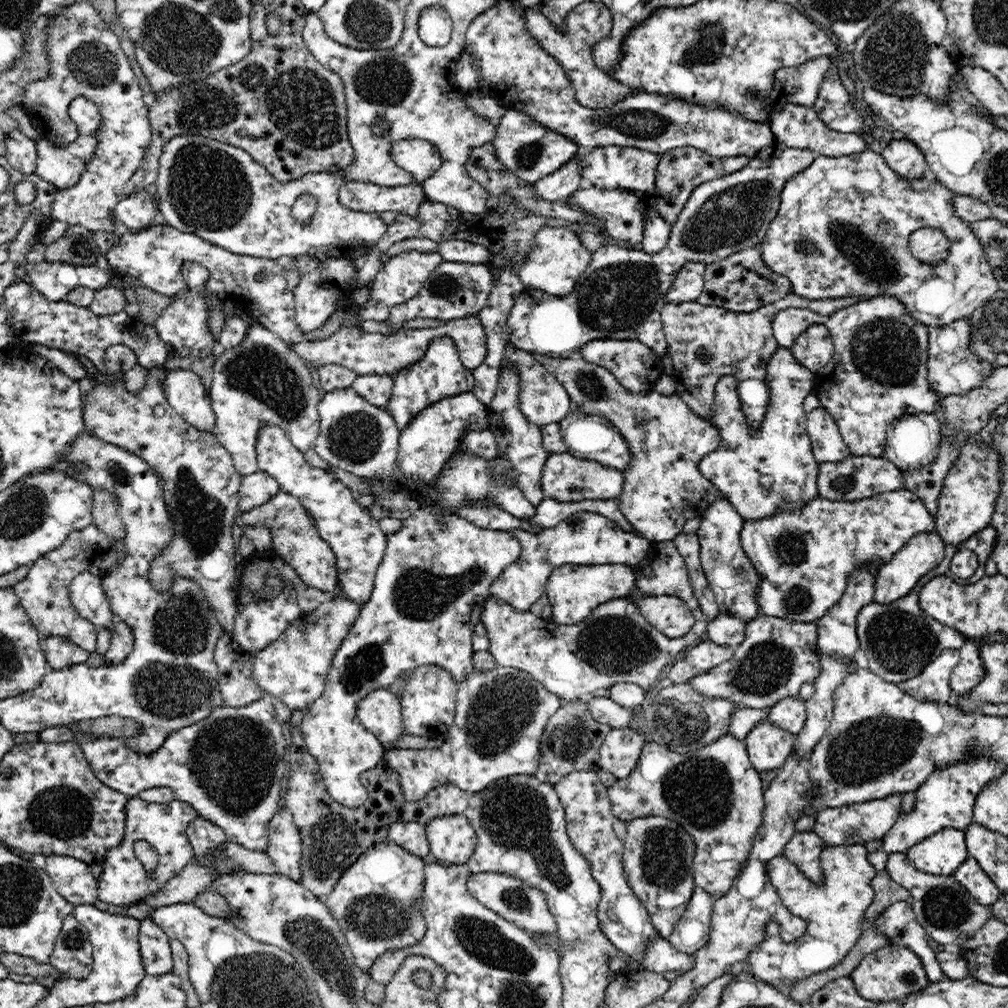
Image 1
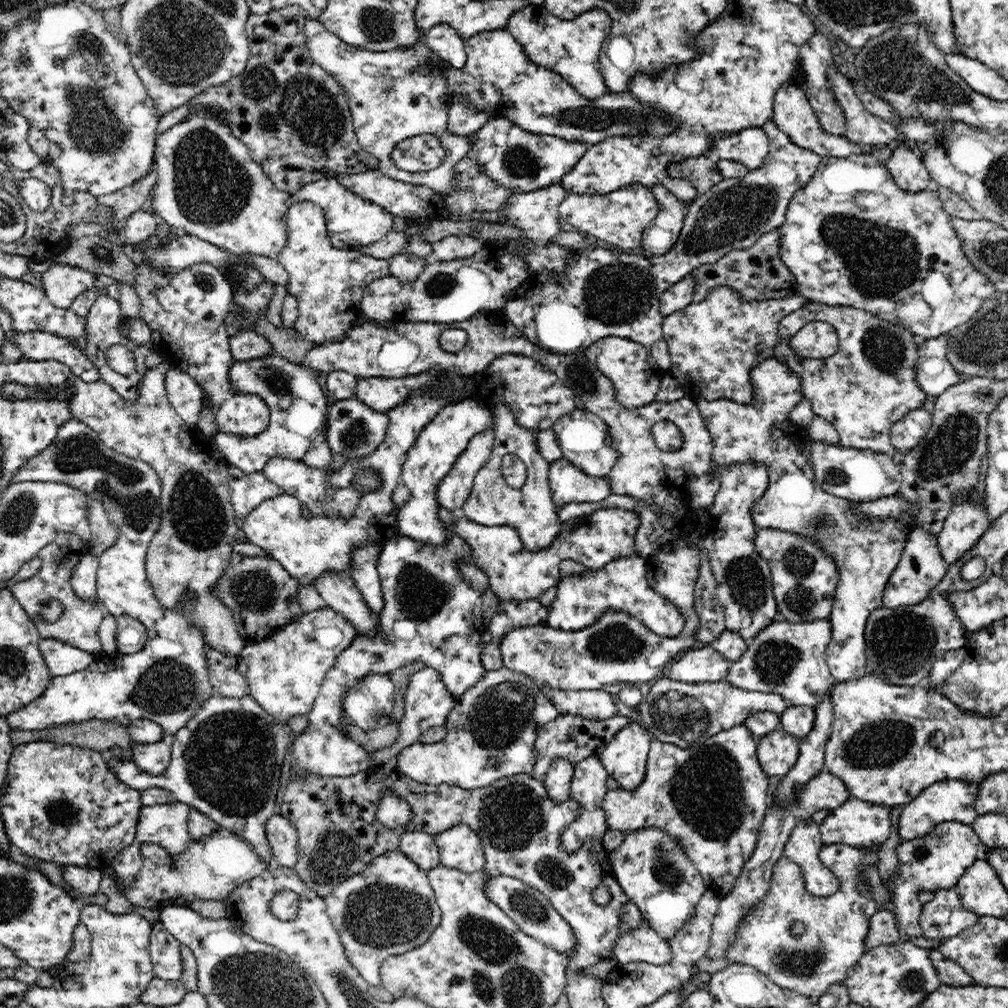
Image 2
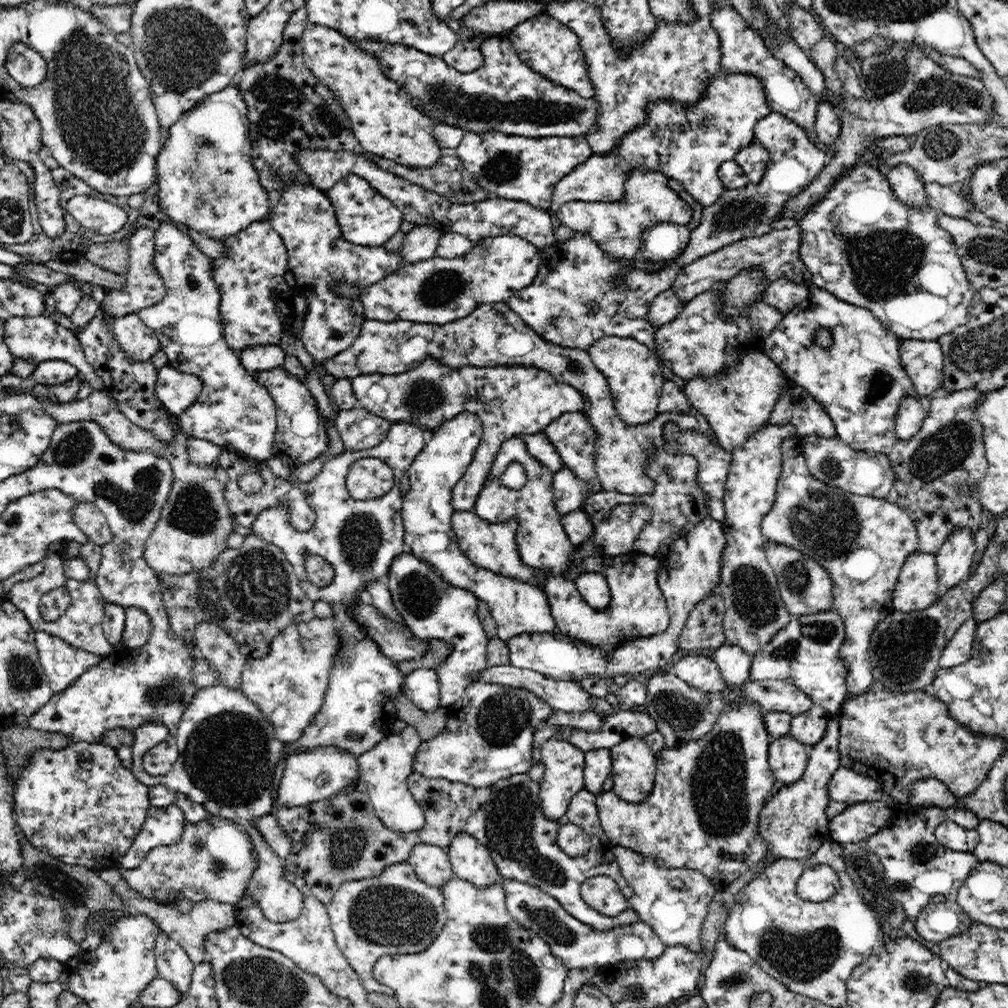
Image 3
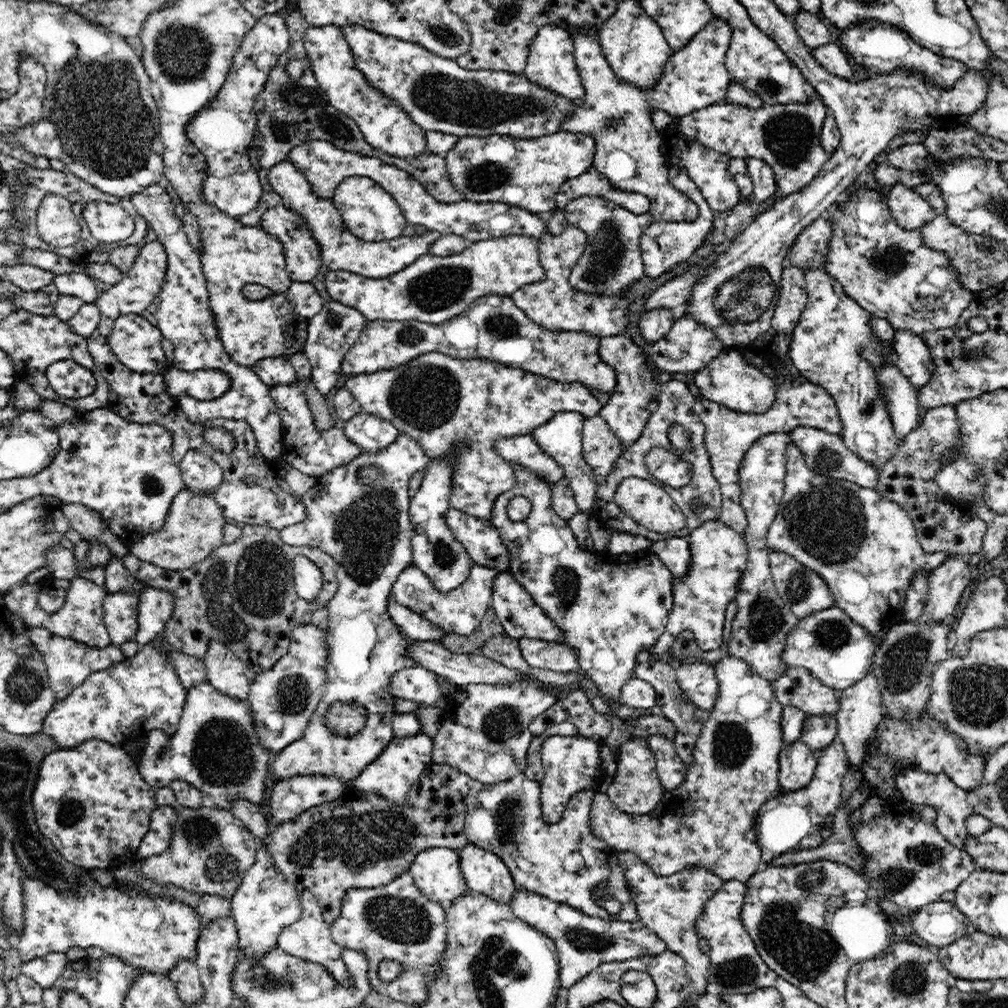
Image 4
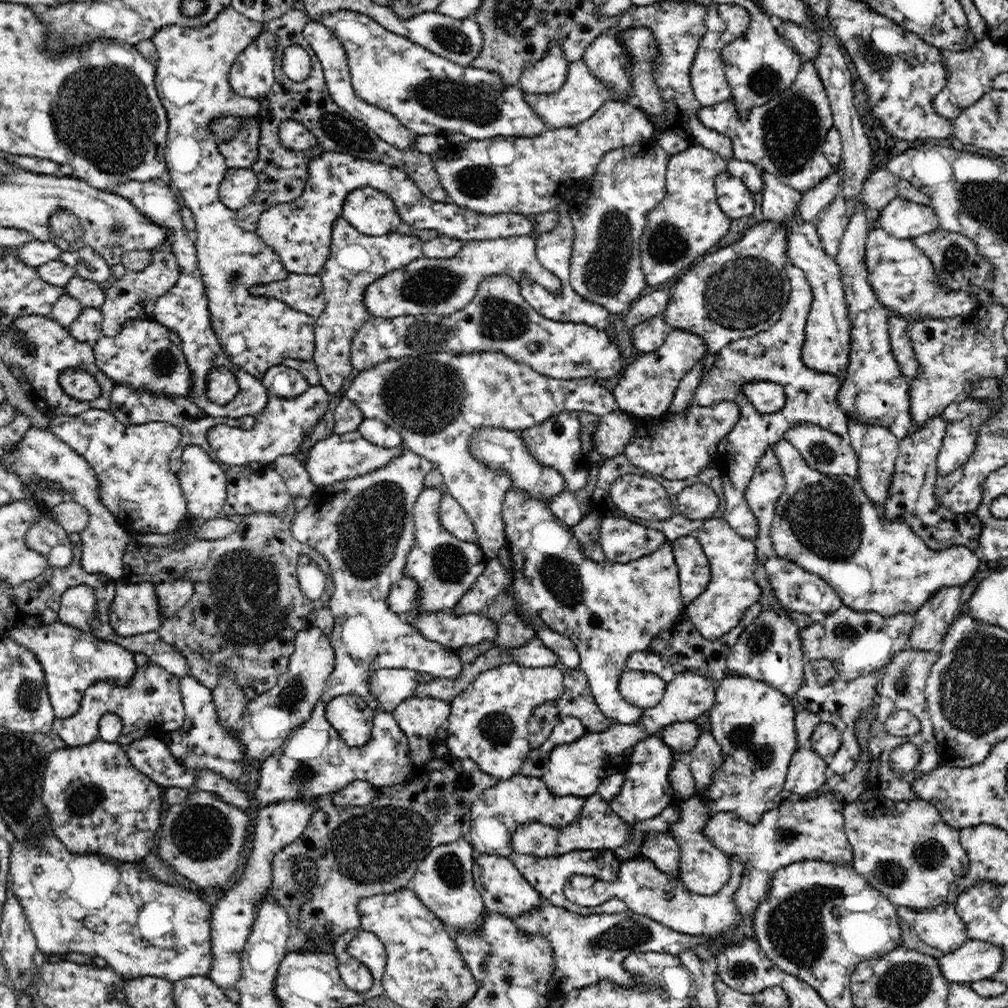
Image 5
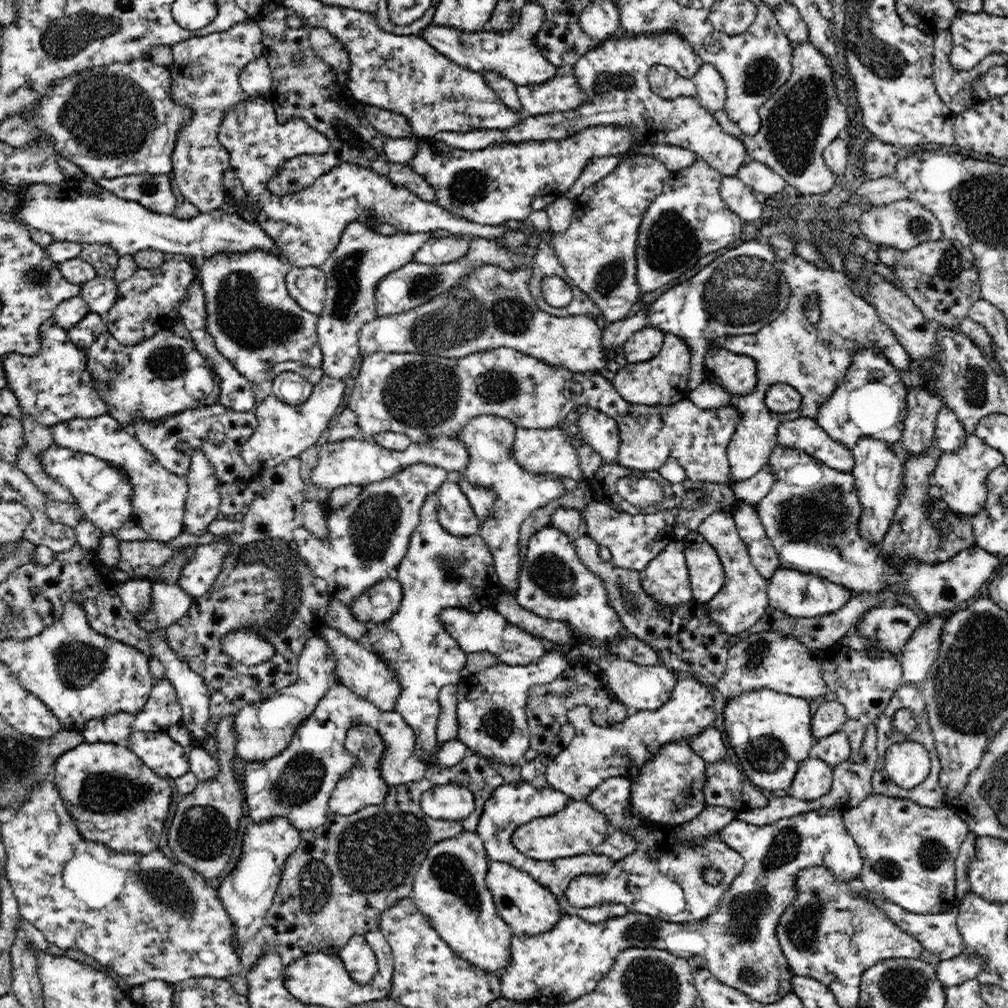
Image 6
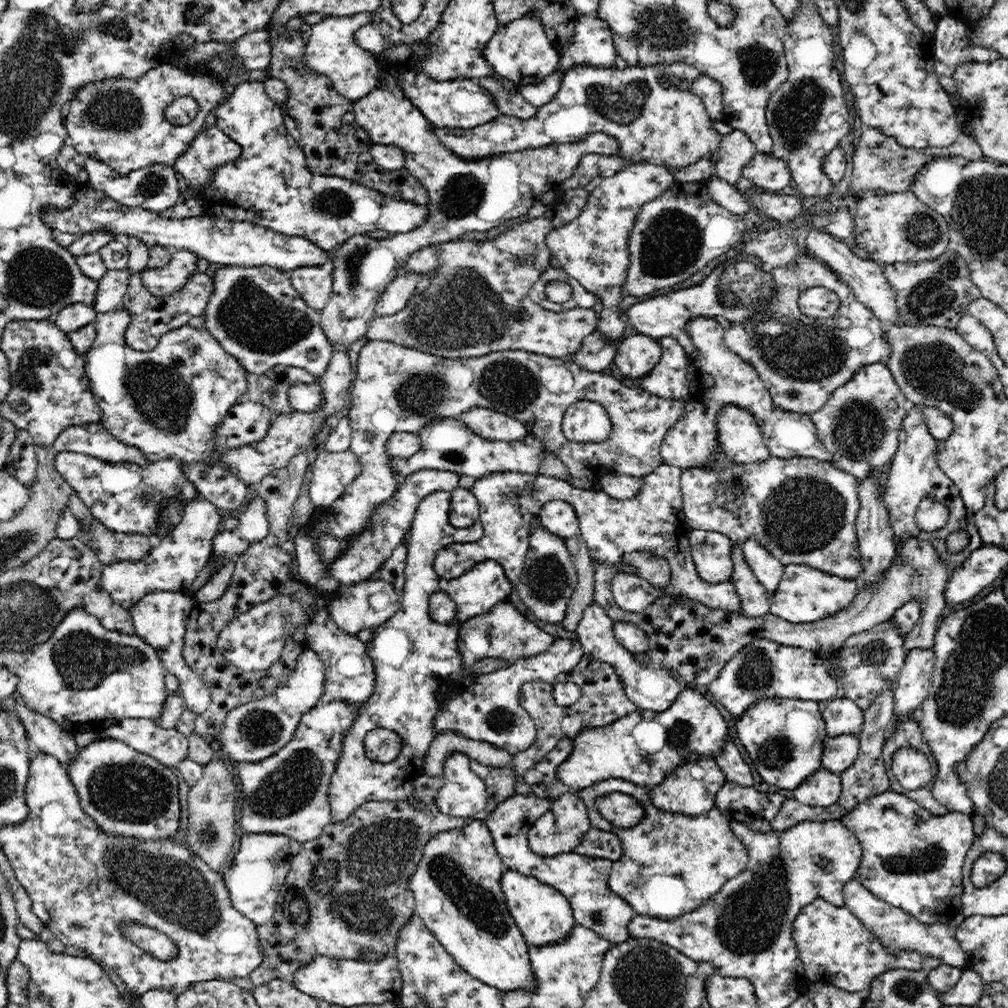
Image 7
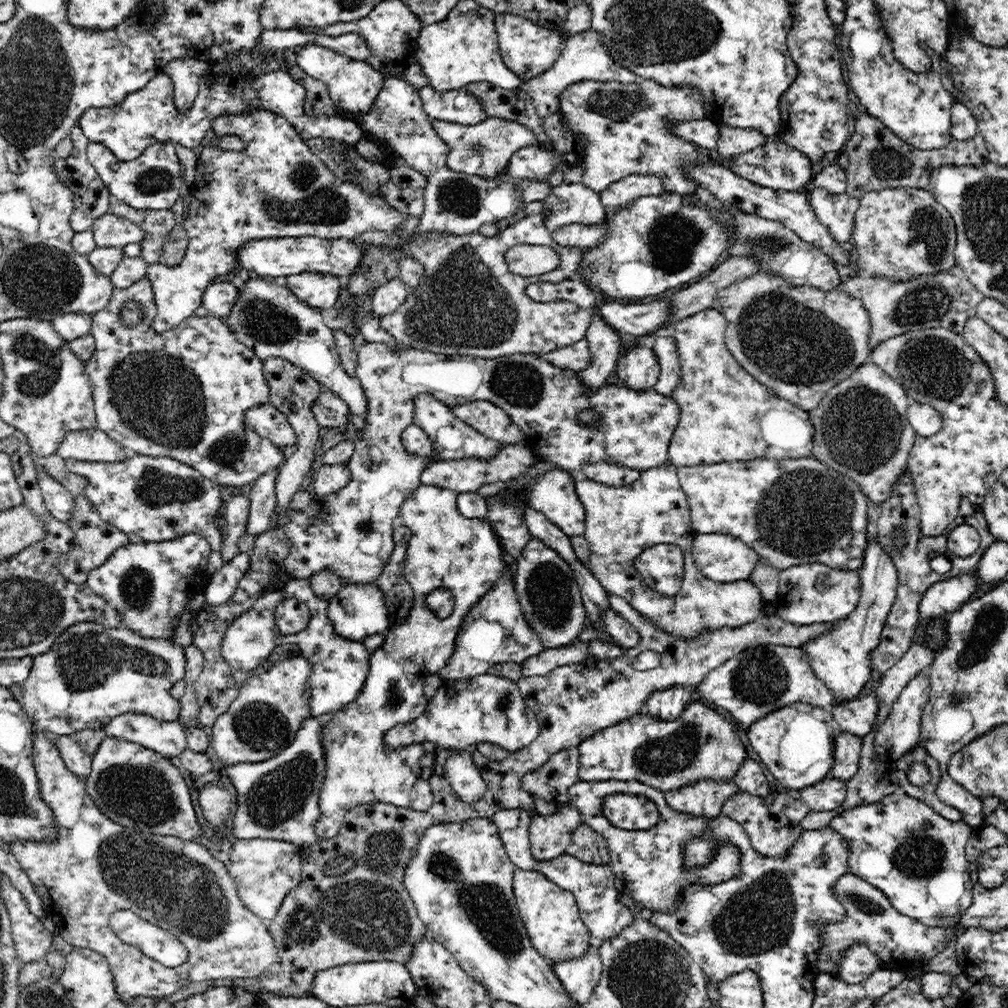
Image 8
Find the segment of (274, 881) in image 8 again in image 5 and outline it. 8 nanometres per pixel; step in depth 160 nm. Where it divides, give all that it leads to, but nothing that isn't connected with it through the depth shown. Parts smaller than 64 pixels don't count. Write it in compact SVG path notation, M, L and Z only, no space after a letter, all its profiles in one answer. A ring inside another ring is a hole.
M332 795L316 798L314 802L305 804L301 800L276 803L259 809L258 818L254 822L254 848L250 852L248 868L238 884L234 884L222 900L216 902L212 908L211 948L214 953L215 966L208 976L225 991L232 988L241 978L241 962L244 947L258 920L259 903L267 898L272 884L272 864L275 862L276 852L284 850L288 844L300 838L304 828L308 827L310 817L323 805L332 801Z

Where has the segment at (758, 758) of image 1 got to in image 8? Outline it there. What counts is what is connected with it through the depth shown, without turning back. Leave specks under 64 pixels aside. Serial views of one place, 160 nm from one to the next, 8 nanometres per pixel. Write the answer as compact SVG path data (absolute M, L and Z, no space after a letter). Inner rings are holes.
M828 776L823 781L799 791L801 801L810 811L826 812L836 810L844 802L847 786L844 781Z

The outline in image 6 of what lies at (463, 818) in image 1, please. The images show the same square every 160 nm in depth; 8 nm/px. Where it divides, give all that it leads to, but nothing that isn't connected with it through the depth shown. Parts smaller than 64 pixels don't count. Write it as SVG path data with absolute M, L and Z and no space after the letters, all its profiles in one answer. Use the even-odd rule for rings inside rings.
M491 861L486 883L495 898L499 915L514 935L542 935L552 930L562 918L559 898L539 881L532 879L532 876L510 864Z

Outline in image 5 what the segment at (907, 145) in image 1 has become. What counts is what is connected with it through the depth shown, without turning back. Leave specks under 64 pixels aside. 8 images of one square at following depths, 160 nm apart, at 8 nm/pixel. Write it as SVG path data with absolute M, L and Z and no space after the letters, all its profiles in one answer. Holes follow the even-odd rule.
M896 195L880 212L881 230L897 239L915 239L930 234L939 227L939 220L932 207L903 199Z

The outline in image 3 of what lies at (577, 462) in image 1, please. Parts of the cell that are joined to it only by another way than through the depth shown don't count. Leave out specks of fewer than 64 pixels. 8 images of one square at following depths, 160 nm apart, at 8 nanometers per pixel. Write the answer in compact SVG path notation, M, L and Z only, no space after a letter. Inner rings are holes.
M562 465L559 471L553 473L553 494L557 511L565 515L580 509L582 503L594 493L568 467Z

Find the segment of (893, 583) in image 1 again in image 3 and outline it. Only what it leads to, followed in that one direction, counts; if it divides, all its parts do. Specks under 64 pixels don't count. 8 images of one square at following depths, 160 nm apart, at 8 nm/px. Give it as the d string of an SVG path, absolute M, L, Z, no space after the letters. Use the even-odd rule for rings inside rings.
M916 549L901 568L893 592L893 608L905 613L932 606L937 595L935 555Z

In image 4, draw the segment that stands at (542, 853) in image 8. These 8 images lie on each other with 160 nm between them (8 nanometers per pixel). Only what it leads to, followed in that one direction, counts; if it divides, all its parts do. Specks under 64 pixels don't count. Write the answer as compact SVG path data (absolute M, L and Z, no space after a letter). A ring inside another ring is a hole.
M728 654L723 656L715 664L715 675L718 679L719 691L715 705L709 712L707 721L704 723L703 730L700 733L699 740L696 742L695 747L692 747L692 762L686 764L684 782L674 790L665 790L658 807L656 807L652 814L647 815L634 815L622 812L616 808L616 805L610 800L606 793L596 791L592 802L592 812L589 816L590 834L597 836L597 839L604 840L605 844L615 852L626 851L633 852L633 854L643 863L645 863L656 875L658 876L672 876L676 872L690 868L690 866L703 866L713 870L716 876L723 878L724 882L736 880L746 882L756 874L762 867L761 851L757 842L756 830L756 814L759 808L766 803L767 799L778 790L779 784L779 754L783 750L783 727L782 727L782 714L784 706L776 700L775 693L771 689L771 683L766 679L760 677L756 670L748 666L744 660L733 658Z

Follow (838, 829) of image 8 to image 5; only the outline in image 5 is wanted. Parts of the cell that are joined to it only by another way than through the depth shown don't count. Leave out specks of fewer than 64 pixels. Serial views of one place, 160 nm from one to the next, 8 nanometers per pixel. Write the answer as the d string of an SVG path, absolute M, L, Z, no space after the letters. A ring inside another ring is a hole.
M872 789L872 797L863 802L856 801L845 805L843 817L845 832L853 847L853 868L868 884L876 888L897 908L908 907L913 911L923 911L947 903L950 884L966 877L969 870L969 857L960 843L960 831L947 824L935 806L918 798L909 801L893 801Z

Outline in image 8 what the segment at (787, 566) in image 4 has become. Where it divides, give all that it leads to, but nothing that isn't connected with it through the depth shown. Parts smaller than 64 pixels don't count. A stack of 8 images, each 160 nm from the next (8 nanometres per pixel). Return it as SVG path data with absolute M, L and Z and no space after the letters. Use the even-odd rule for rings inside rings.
M820 563L799 564L779 571L779 581L779 591L771 605L774 614L792 624L840 622L859 603L861 578L858 571L838 571Z

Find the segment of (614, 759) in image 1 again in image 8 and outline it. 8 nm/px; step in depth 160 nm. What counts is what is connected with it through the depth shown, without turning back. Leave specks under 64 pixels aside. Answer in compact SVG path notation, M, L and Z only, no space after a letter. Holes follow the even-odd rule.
M700 780L696 784L664 793L672 810L690 816L714 819L720 816L723 804L740 792L734 781L711 782Z

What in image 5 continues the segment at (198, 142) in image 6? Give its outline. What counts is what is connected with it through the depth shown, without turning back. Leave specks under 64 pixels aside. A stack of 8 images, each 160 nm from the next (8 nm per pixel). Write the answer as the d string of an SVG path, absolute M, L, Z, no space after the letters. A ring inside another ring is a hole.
M232 7L216 16L208 25L195 27L168 26L156 32L152 42L156 47L158 59L155 62L156 90L159 99L166 109L168 119L167 147L165 159L167 169L174 186L178 188L184 204L193 213L195 230L193 239L197 250L199 269L202 273L203 283L209 300L211 325L220 341L228 359L243 372L262 380L268 370L288 358L304 360L305 363L313 361L315 352L315 317L299 313L294 308L281 300L276 300L271 295L254 295L250 289L268 283L284 280L289 272L280 255L269 247L255 232L250 232L238 226L234 218L235 211L230 210L219 198L219 184L223 182L228 170L225 159L220 154L218 142L215 141L211 130L210 121L224 115L241 117L257 116L259 99L239 96L231 88L230 72L238 56L254 43L263 34L265 26L244 16Z

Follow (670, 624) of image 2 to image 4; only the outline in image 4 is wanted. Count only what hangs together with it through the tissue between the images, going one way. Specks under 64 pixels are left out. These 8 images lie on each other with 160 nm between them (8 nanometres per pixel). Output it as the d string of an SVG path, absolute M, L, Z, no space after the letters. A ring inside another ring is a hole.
M508 463L515 472L517 484L496 500L490 520L508 548L510 560L506 572L518 579L533 602L544 609L546 616L560 628L566 637L566 644L576 651L578 671L592 684L594 691L609 698L609 704L622 704L620 691L634 675L636 655L642 650L649 650L666 632L666 624L674 608L672 571L651 550L613 555L610 552L590 552L580 548L567 521L560 518L552 508L552 485L535 478L520 464ZM515 497L526 498L531 503L531 511L523 521L514 521L507 516L508 505Z

